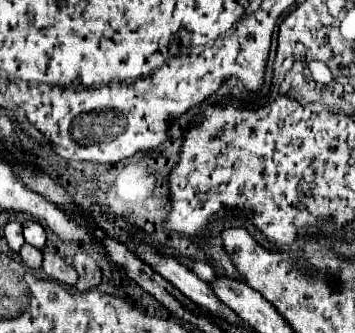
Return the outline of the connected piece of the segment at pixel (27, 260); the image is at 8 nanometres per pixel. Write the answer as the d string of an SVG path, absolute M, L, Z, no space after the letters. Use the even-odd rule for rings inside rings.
M24 243L24 247L20 249L20 257L24 261L24 265L28 265L30 269L40 269L42 267L42 251Z

